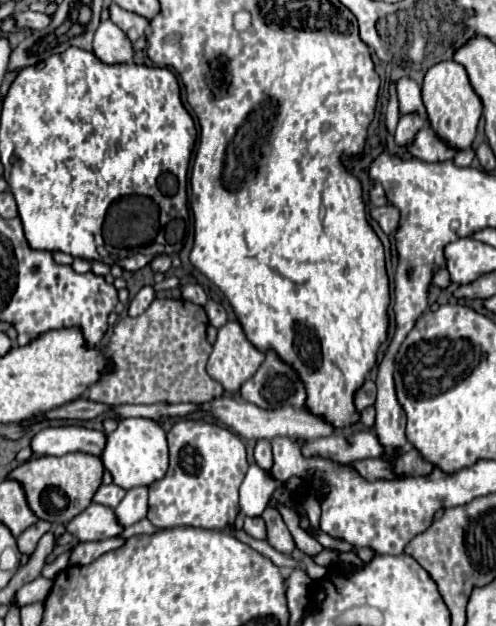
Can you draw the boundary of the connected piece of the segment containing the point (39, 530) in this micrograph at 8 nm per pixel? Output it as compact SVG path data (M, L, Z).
M40 520L36 526L30 526L28 530L24 530L24 532L20 534L20 538L18 538L18 550L20 550L20 554L26 554L26 556L34 554L38 540L40 540L48 530L50 530L50 522L44 522L44 520Z

